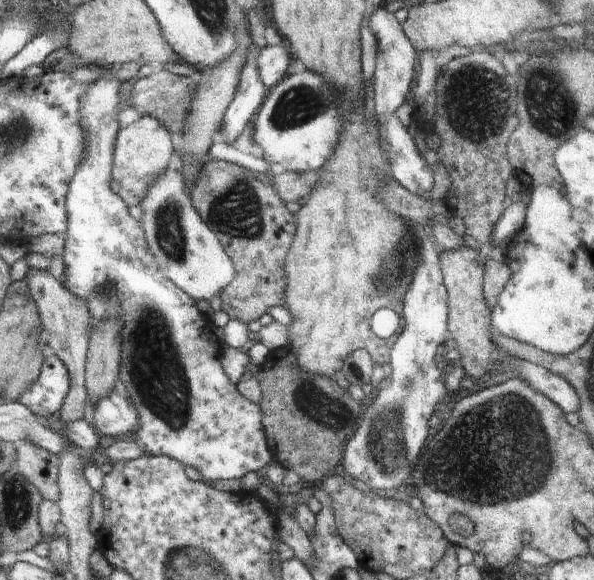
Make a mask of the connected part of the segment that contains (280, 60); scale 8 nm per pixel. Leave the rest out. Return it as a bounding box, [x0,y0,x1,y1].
[258,43,292,88]

